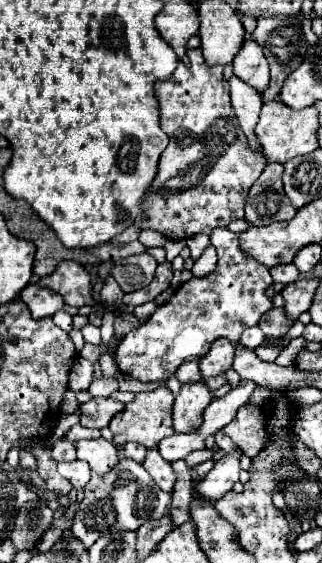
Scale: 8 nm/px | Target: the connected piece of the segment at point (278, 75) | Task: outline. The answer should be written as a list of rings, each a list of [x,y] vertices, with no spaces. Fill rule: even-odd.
[[[258,17],[258,27],[256,31],[250,35],[264,51],[268,63],[270,63],[270,87],[268,91],[262,95],[264,101],[272,101],[278,97],[284,79],[304,61],[304,53],[306,53],[306,39],[302,35],[302,27],[298,21],[294,21],[292,17]]]

